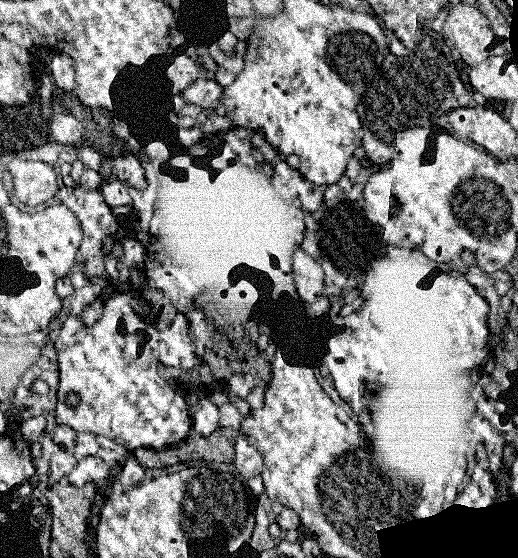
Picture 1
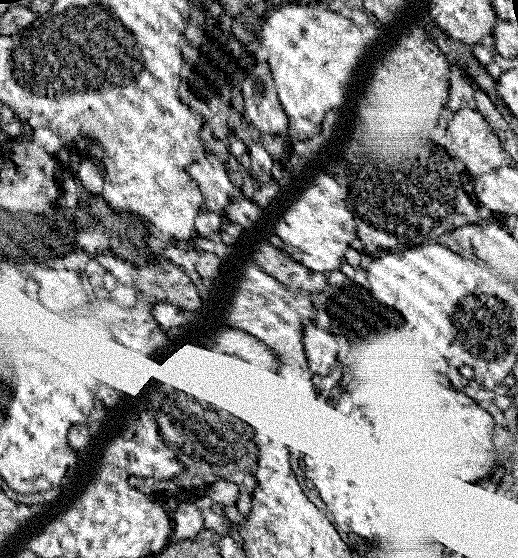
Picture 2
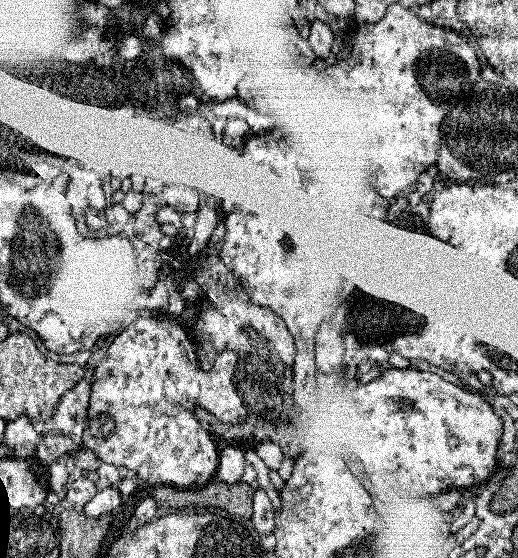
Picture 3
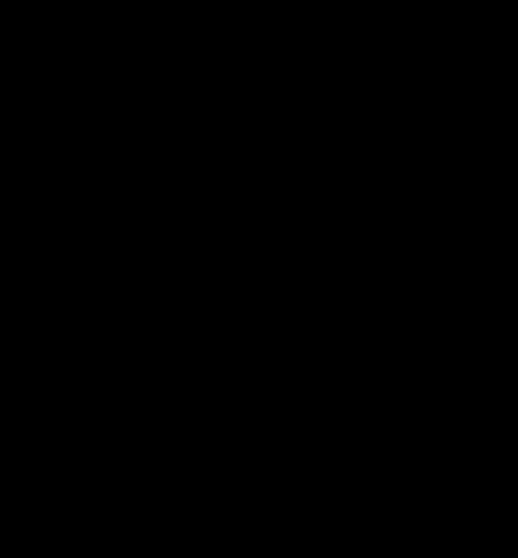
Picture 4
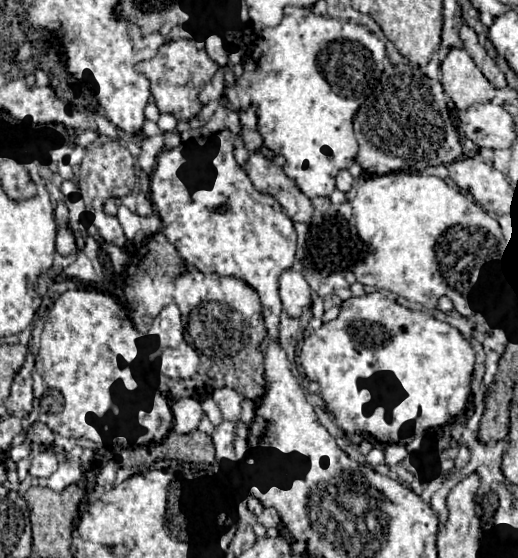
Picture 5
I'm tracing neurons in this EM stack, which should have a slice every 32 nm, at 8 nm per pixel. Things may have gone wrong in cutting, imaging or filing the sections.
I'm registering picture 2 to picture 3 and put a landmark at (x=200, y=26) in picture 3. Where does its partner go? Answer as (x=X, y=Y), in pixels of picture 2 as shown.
(x=139, y=163)

